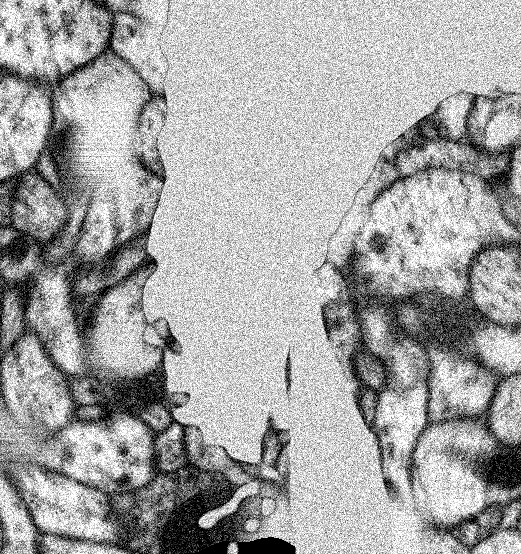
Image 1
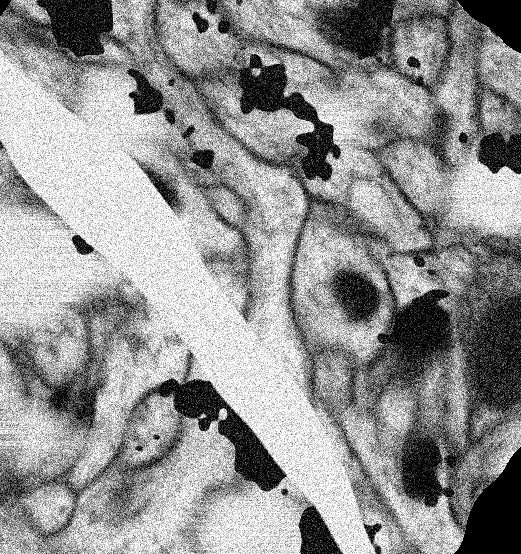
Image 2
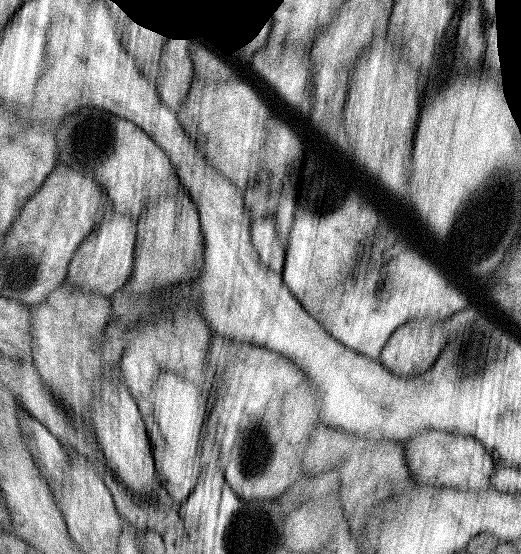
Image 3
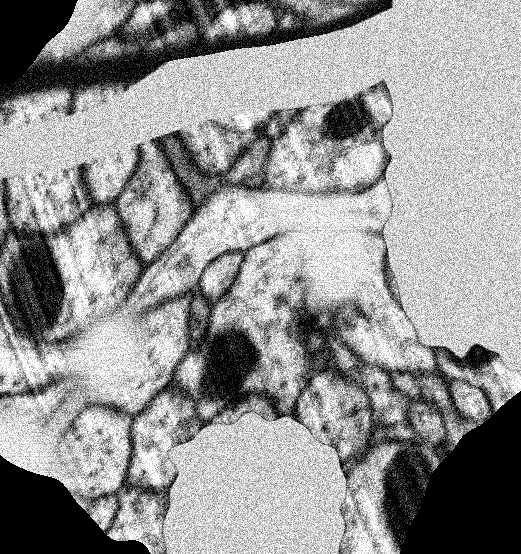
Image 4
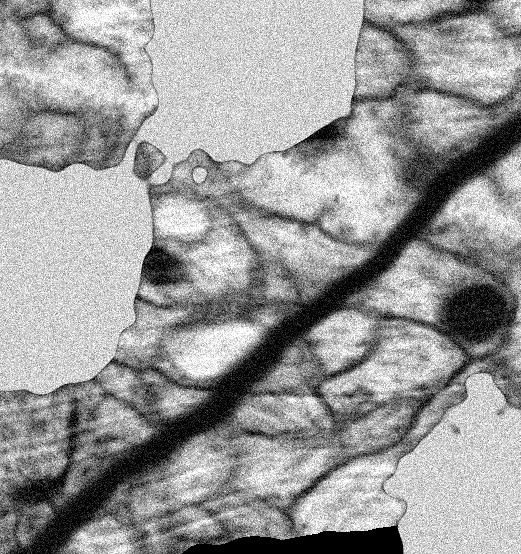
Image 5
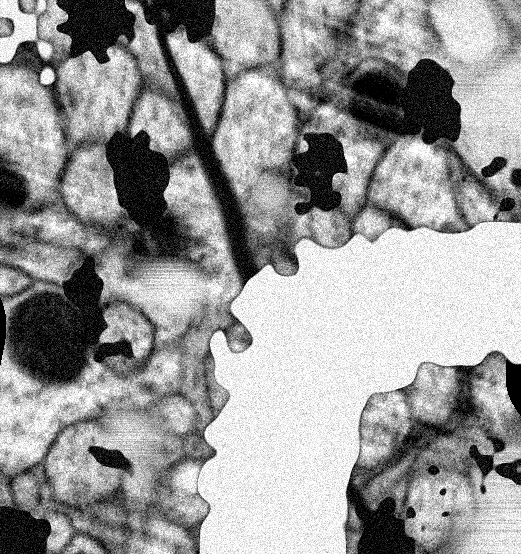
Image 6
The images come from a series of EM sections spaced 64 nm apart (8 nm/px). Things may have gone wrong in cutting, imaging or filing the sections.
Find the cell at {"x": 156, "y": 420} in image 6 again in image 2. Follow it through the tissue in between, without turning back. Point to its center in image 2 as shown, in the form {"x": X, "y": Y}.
{"x": 333, "y": 376}

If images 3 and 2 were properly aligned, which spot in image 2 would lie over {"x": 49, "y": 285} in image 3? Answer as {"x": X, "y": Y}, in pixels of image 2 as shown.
{"x": 353, "y": 66}

